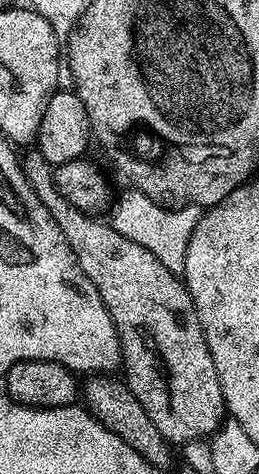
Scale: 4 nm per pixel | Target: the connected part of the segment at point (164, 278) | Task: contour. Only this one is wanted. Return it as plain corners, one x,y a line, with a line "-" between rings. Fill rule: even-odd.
34,146
27,149
22,156
24,177
34,190
38,202
46,206
50,218
62,230
62,238
74,250
74,258
78,258
78,266
82,266
82,274
94,282
106,310
116,327
120,339
120,358
122,361
122,379
128,389
142,402
142,410
150,414
150,422
158,426
165,440
173,446
188,444
191,440
203,441
224,423
226,409
222,398
222,386
218,382
218,374
214,370
214,358
204,341
204,331
198,322
198,314
194,302
190,298
188,288
177,273
166,270
146,246
138,246
138,242
130,242
130,238
122,238
112,228
111,223
93,218
89,213
79,212
73,204
56,188
53,165
42,158
42,154

